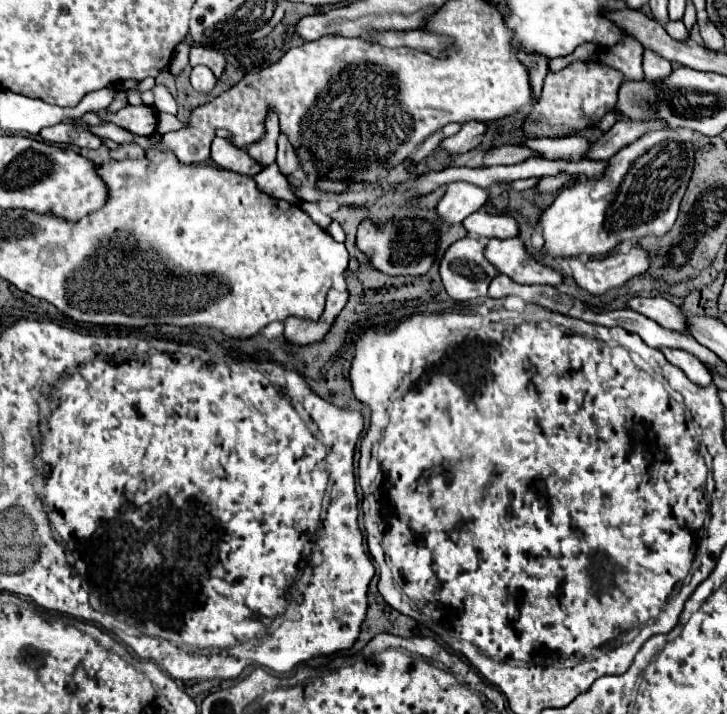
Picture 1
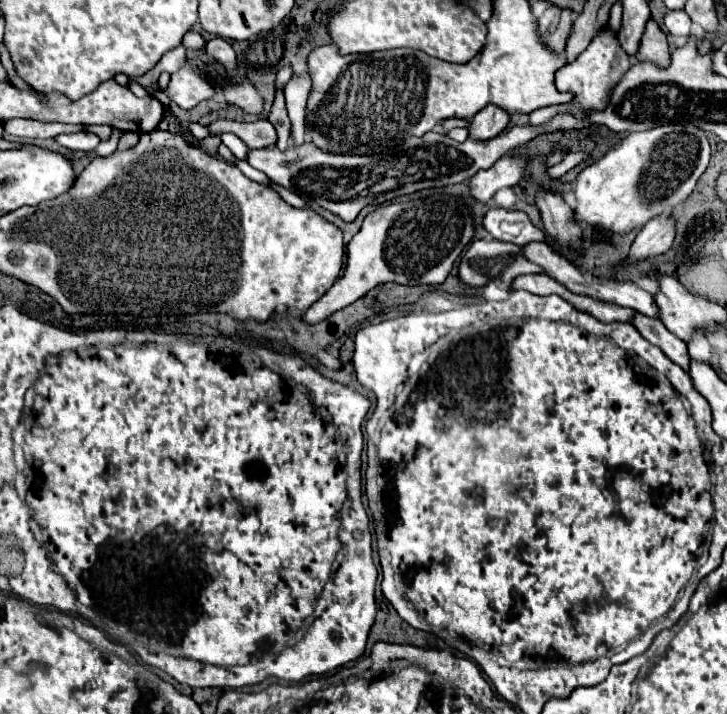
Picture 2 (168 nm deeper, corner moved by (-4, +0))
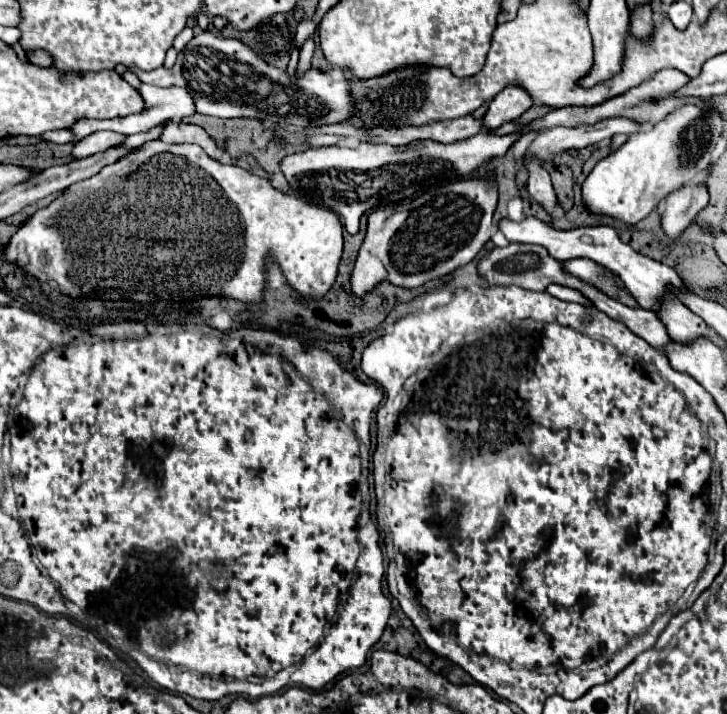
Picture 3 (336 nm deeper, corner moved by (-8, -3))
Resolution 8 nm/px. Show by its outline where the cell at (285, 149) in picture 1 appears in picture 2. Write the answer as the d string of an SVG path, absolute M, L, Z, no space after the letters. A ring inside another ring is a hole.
M297 72L293 78L285 84L285 100L287 100L287 112L291 118L291 138L293 144L303 144L303 132L305 132L305 108L307 98L311 92L311 78L309 72Z

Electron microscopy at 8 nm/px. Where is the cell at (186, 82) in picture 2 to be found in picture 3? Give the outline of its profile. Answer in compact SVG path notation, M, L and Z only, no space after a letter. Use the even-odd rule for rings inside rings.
M141 85L139 89L141 97L145 99L145 111L139 115L127 115L127 117L119 117L119 119L111 119L111 121L95 121L95 119L81 119L77 121L71 131L75 133L75 141L87 137L91 131L99 131L99 129L111 129L123 135L131 135L131 133L143 133L143 131L151 131L155 125L163 123L165 119L183 119L195 113L195 101L191 99L189 91L183 91L183 87L153 87L153 85Z

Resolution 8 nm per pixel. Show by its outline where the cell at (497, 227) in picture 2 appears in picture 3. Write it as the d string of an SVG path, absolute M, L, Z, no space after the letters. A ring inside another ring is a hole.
M525 217L523 221L501 219L499 231L503 231L503 235L511 243L535 243L535 245L545 247L549 251L549 255L555 257L557 261L575 259L575 257L593 259L595 263L599 263L599 265L607 267L609 271L613 271L615 275L619 275L619 279L625 283L625 287L631 291L631 295L635 295L637 303L643 309L659 311L659 307L663 305L663 299L667 295L675 295L675 291L681 291L681 293L685 291L685 283L681 281L681 277L677 275L677 271L673 267L667 267L663 263L657 263L649 257L635 253L627 243L623 243L619 239L617 231L609 225L593 225L593 227L579 227L579 229L571 229L571 231L557 231L535 217Z

